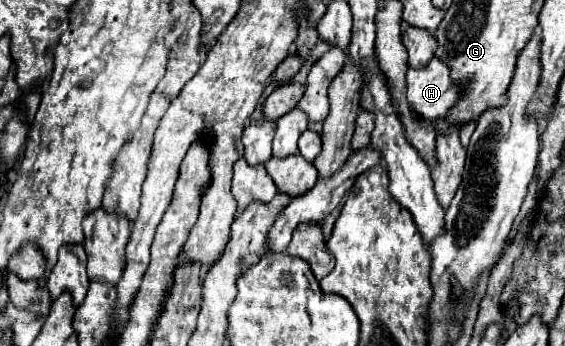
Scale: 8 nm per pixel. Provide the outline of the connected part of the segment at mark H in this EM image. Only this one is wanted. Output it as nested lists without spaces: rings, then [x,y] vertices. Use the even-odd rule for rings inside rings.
[[[431,59],[423,69],[407,69],[407,101],[421,121],[443,117],[461,97],[451,83],[449,67],[443,61]]]

